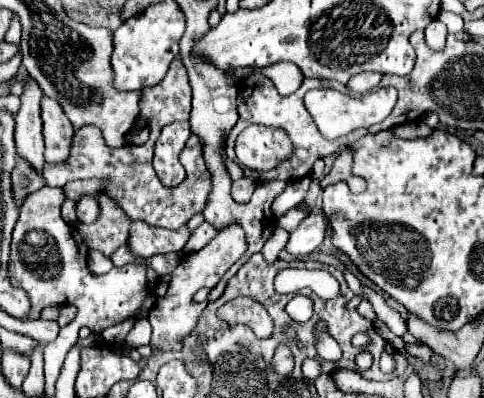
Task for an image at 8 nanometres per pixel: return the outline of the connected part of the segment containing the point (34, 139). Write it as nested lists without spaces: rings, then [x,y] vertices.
[[[36,81],[26,83],[26,91],[22,95],[22,107],[16,115],[16,149],[18,155],[32,163],[36,171],[44,167],[44,141],[42,141],[42,119],[40,119],[40,99],[42,91]]]

